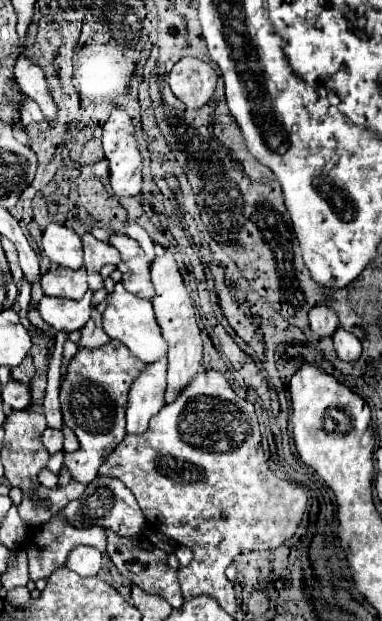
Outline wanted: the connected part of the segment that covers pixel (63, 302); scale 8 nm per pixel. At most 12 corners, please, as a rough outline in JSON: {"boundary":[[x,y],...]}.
{"boundary":[[88,291],[80,301],[42,297],[38,311],[54,329],[72,333],[90,319]]}

